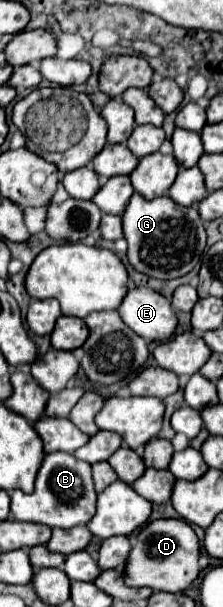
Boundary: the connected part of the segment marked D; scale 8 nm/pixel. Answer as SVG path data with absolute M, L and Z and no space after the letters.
M158 519L144 525L132 537L132 551L126 563L126 583L130 587L150 587L154 591L186 591L200 575L200 541L184 519Z

